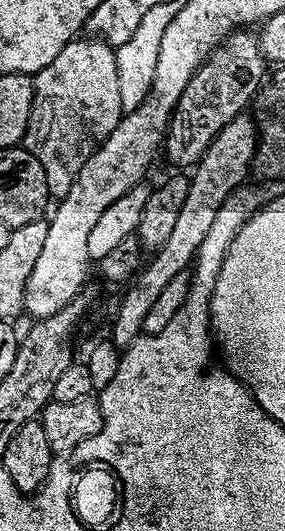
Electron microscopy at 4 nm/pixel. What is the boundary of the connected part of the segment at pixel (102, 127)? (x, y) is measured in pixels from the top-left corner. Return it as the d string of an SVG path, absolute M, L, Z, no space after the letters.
M95 36L77 37L34 75L32 87L34 100L22 146L42 164L48 193L59 200L125 113L117 51Z

